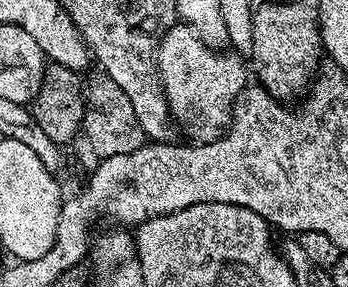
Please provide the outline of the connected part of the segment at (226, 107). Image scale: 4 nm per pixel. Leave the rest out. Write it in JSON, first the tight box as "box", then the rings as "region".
{"box":[155,21,249,143],"region":[[[182,21],[176,22],[174,27],[167,30],[155,51],[155,67],[159,71],[159,80],[167,98],[167,108],[171,110],[171,118],[177,124],[178,130],[180,127],[191,138],[188,140],[212,143],[215,139],[220,138],[232,122],[233,108],[239,102],[239,95],[249,85],[248,64],[238,54],[223,54],[227,53],[214,47],[206,47],[201,41],[201,37],[197,37],[193,28]]]}

